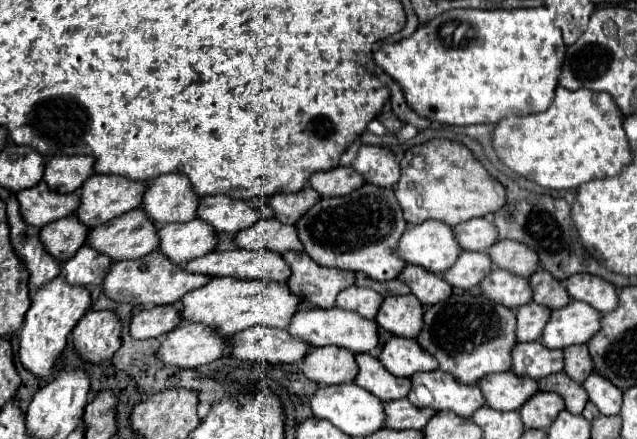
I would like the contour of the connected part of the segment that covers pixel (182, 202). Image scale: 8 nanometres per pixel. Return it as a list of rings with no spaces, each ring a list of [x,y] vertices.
[[[163,174],[149,184],[151,186],[143,196],[141,208],[155,224],[163,226],[169,222],[187,222],[197,216],[199,196],[193,194],[193,186],[185,174]]]

